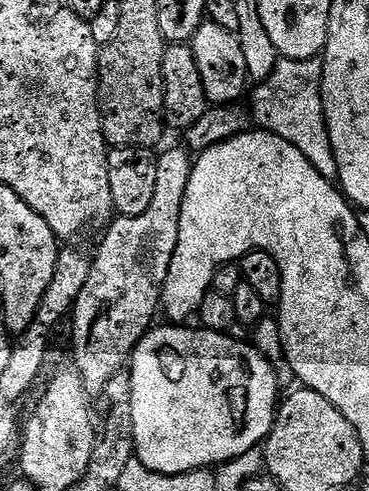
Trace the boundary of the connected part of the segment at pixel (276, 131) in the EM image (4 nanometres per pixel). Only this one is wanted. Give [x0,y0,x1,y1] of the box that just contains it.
[252,57,338,182]

